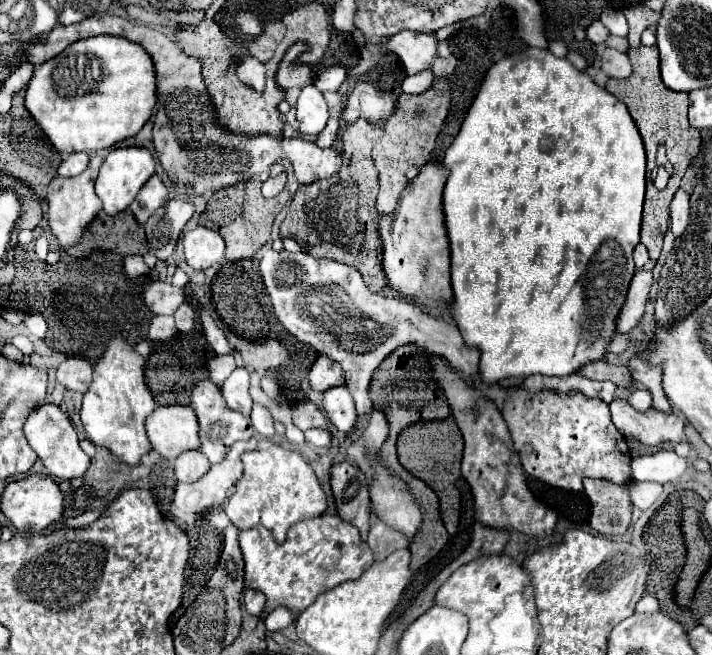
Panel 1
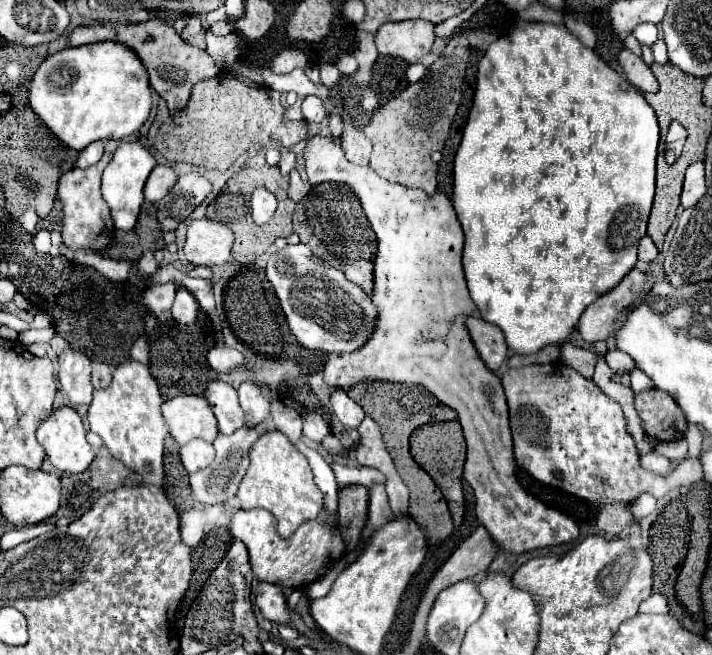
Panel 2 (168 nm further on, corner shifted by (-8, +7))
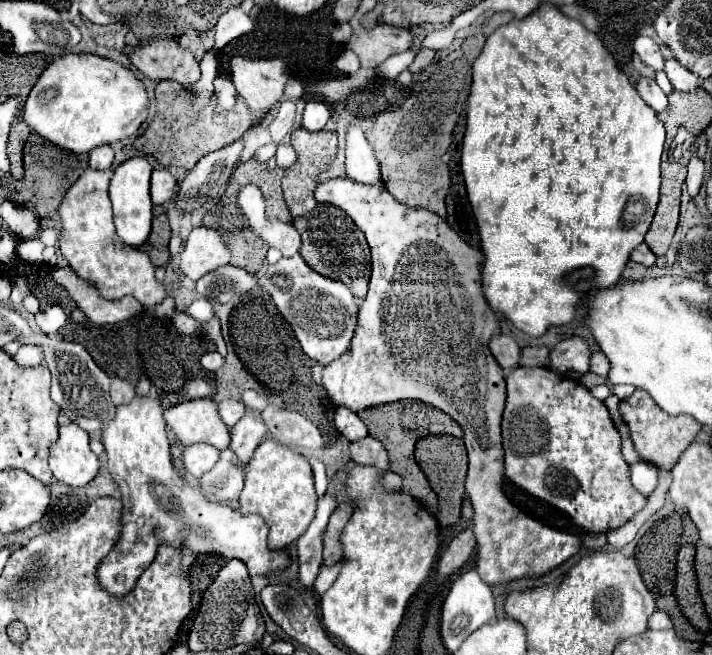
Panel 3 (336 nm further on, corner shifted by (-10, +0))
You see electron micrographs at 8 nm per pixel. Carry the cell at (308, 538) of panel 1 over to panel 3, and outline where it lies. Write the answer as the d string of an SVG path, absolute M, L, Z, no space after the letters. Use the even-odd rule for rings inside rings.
M136 396L132 402L118 406L114 418L108 420L102 430L108 470L120 486L124 502L120 544L116 544L116 550L108 554L98 572L102 588L116 596L130 592L138 576L154 560L160 540L170 540L170 544L178 548L180 538L184 538L196 554L216 550L224 558L240 558L248 566L250 576L286 572L292 556L290 552L268 548L268 524L260 520L260 516L242 516L230 506L208 502L176 474L170 460L170 442L162 415L160 400Z

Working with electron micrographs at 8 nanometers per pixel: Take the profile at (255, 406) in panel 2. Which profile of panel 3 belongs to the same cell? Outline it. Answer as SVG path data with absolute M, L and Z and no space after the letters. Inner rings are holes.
M246 408L246 414L240 418L240 422L230 430L232 436L232 450L240 456L240 460L248 462L258 448L258 444L266 438L266 424L260 416L260 410Z

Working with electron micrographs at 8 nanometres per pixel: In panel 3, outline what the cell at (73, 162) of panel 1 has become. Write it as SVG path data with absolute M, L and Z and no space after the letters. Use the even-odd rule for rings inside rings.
M98 146L90 152L88 166L92 170L106 170L112 166L112 160L114 160L114 150L110 146Z

